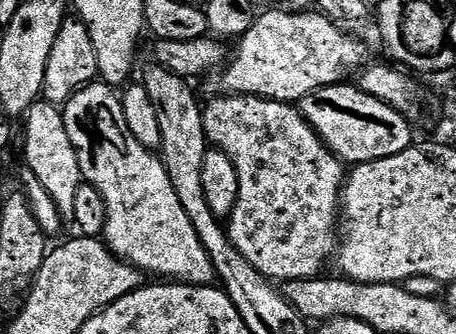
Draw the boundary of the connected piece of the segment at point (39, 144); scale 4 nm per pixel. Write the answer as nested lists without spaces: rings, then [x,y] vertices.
[[[40,101],[28,109],[25,122],[27,124],[21,127],[21,139],[23,135],[26,170],[33,172],[37,181],[45,185],[45,190],[49,197],[53,197],[60,213],[64,217],[70,217],[77,189],[85,180],[81,173],[81,165],[77,161],[77,149],[73,149],[73,141],[69,141],[69,132],[65,130],[62,110],[54,103]]]

